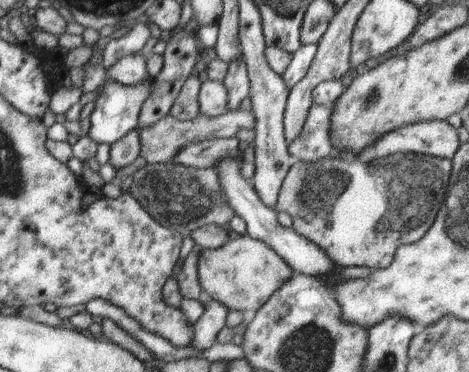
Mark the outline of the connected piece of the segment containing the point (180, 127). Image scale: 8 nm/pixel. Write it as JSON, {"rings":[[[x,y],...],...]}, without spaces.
{"rings":[[[239,108],[234,111],[225,111],[219,116],[209,118],[205,115],[198,114],[190,121],[178,121],[171,115],[167,114],[158,121],[147,125],[145,128],[134,128],[141,137],[141,150],[138,156],[143,158],[145,164],[164,163],[173,161],[174,156],[191,143],[203,143],[215,139],[226,139],[235,137],[239,129],[253,129],[253,113],[245,112]]]}

